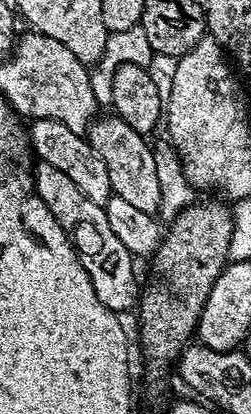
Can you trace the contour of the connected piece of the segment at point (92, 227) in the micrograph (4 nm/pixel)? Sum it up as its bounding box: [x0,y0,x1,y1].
[32,163,140,314]

